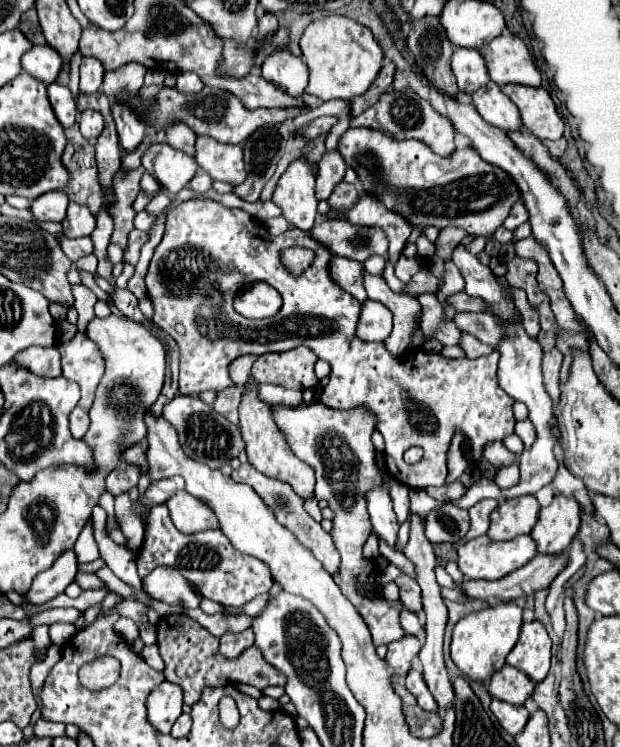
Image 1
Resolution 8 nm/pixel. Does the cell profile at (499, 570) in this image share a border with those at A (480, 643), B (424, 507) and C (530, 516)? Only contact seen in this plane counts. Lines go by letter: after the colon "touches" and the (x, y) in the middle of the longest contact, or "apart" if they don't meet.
A: apart
B: apart
C: touches (505, 540)

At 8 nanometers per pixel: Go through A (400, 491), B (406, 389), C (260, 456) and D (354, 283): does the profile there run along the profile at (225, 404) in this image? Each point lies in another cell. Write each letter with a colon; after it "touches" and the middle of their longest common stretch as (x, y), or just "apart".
A: apart
B: touches (227, 388)
C: touches (238, 408)
D: apart

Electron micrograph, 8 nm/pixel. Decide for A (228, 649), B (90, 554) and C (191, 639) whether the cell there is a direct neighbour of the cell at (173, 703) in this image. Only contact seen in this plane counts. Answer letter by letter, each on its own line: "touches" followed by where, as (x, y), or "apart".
A: apart
B: apart
C: touches (177, 687)

